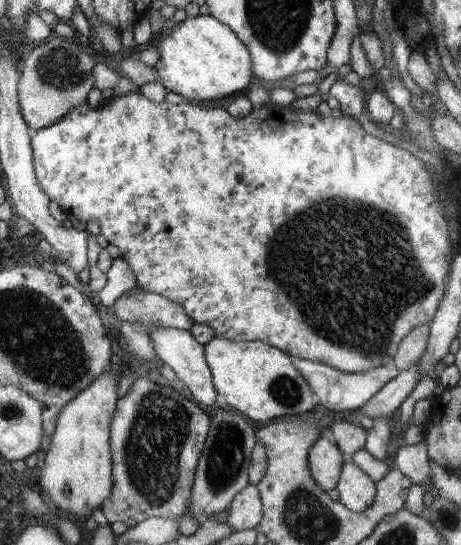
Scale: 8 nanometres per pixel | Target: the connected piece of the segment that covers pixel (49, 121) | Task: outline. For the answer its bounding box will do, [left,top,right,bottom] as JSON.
[17,37,96,131]

